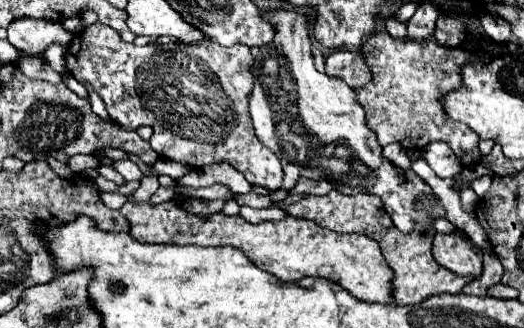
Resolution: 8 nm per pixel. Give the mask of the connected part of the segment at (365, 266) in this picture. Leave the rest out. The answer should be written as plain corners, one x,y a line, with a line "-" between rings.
176,201
160,205
144,203
144,221
130,227
130,235
142,243
176,243
176,245
232,245
240,249
258,269
272,273
274,277
296,283
304,277
322,277
342,285
356,299
392,303
392,271
386,265
378,243
366,235
344,235
324,229
312,221
298,217
284,217
280,221
268,221
252,225
242,217
228,217
224,213
212,215
202,221
196,215
186,213

